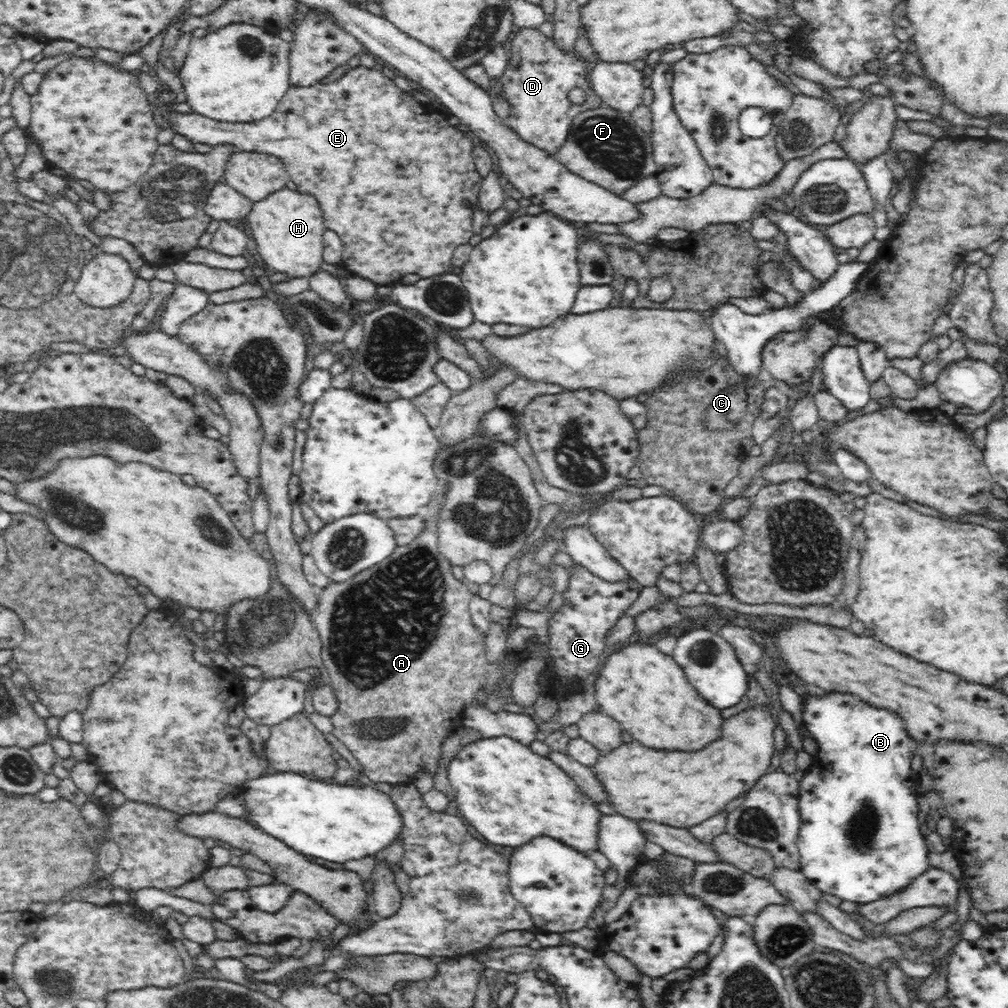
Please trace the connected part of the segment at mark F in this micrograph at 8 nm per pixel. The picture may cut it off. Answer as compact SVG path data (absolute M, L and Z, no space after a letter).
M603 105L574 116L568 140L554 155L574 175L619 195L640 180L655 175L656 163L649 136L632 121L628 112Z

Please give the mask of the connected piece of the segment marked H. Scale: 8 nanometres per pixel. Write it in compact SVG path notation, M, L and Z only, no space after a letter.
M292 190L273 192L251 205L245 224L250 227L250 236L256 243L254 252L268 270L280 272L289 278L304 278L325 267L322 252L326 228L320 210L314 198L296 194Z

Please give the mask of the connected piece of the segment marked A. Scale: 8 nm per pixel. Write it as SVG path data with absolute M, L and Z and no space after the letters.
M440 483L440 488L427 504L428 514L423 518L423 529L417 539L412 540L408 545L397 546L383 561L353 574L343 583L330 581L322 589L322 594L320 594L317 603L317 610L312 614L313 625L317 628L317 633L322 642L322 665L329 672L328 676L330 676L330 682L327 685L331 688L336 699L336 710L334 710L334 714L329 716L330 721L332 721L332 736L335 736L344 746L347 746L352 756L360 764L361 772L366 778L370 779L369 782L374 784L387 782L393 786L397 783L412 783L419 770L420 772L422 770L429 772L430 776L434 777L434 774L438 772L440 760L444 758L444 751L442 751L441 746L444 746L448 736L454 734L458 728L462 728L464 706L468 706L474 701L478 686L482 686L484 682L488 682L488 686L490 686L490 682L498 676L498 668L494 666L494 662L486 662L486 658L484 658L484 652L482 652L483 635L476 632L476 628L472 626L470 610L468 610L468 622L466 622L464 608L470 608L469 604L473 594L463 581L456 579L456 576L452 573L450 562L447 562L442 554L438 552L436 524L445 492L450 492L450 489L450 484Z

